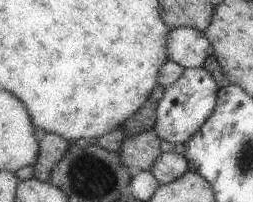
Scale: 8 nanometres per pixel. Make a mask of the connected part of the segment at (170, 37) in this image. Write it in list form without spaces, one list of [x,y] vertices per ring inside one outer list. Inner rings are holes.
[[[181,27],[168,30],[166,41],[168,61],[183,68],[202,67],[202,63],[213,54],[213,47],[199,29]]]

